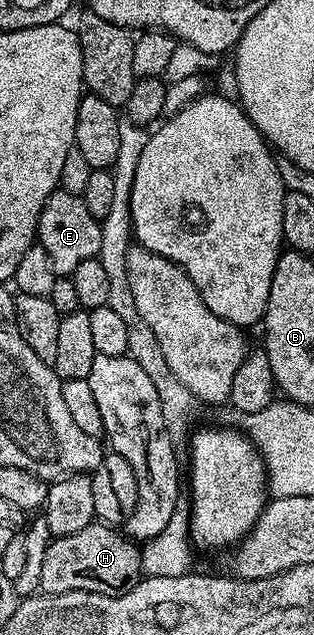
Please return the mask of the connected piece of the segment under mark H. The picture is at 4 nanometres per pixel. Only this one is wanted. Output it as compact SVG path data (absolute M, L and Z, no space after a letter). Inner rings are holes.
M98 520L90 526L81 528L81 532L73 532L73 536L52 538L47 544L45 560L41 564L41 580L39 590L44 594L65 594L74 590L95 592L97 594L123 594L126 590L132 590L144 577L142 570L142 556L140 547L126 533L119 534L114 525L104 524Z

